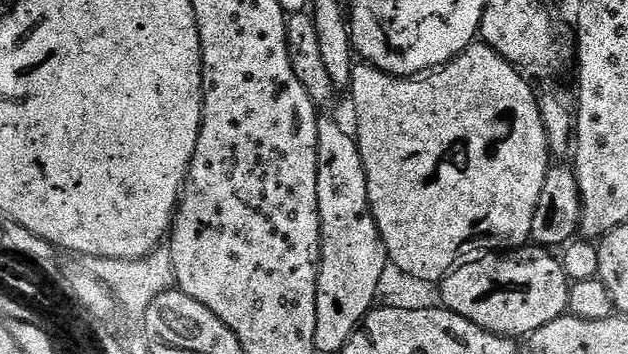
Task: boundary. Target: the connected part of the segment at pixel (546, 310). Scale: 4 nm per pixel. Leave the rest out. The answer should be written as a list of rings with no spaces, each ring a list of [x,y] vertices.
[[[524,245],[506,253],[472,258],[472,263],[460,262],[438,284],[442,306],[494,335],[530,337],[541,325],[549,325],[567,311],[569,280],[562,262],[551,255],[548,248]]]

